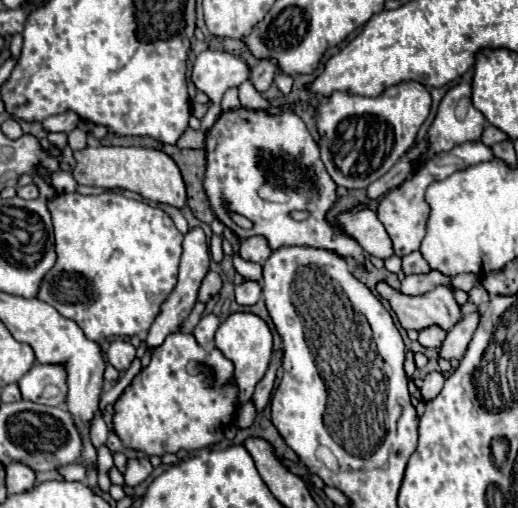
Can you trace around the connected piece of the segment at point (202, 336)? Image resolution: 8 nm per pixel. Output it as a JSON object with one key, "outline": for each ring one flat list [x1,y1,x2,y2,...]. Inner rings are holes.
{"outline":[[204,314,202,320,196,324,196,328,194,328,192,334,194,334,194,338,196,338,196,342,198,342,200,346,210,348,212,342,214,342,214,334,216,334,218,326,220,326,218,316,214,316,214,314]]}

